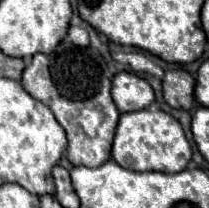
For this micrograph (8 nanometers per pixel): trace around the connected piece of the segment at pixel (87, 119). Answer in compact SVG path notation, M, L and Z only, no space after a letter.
M61 41L51 55L35 55L33 63L23 71L23 89L45 103L65 129L69 139L67 159L75 167L99 167L111 159L113 135L119 121L119 111L111 99L111 81L113 73L97 51L89 53L89 49L79 49L69 41Z

